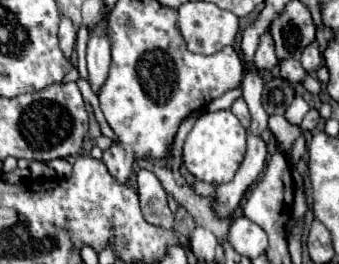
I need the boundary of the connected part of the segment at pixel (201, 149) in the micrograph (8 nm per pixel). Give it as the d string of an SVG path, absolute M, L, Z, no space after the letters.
M216 110L216 112L204 112L196 120L194 128L190 130L184 142L182 158L184 166L188 168L188 172L196 176L196 180L220 184L234 178L238 166L244 160L244 154L246 154L246 128L230 110Z

